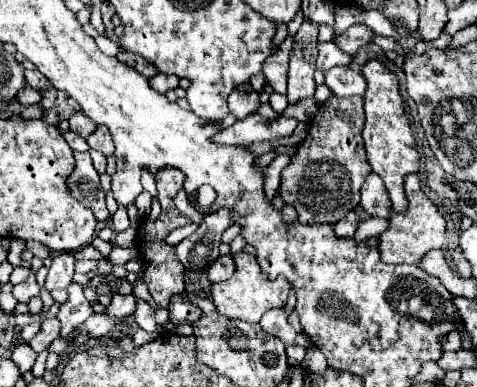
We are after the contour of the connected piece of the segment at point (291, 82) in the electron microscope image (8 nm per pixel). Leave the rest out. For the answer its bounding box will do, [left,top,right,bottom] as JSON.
[288,19,318,103]

